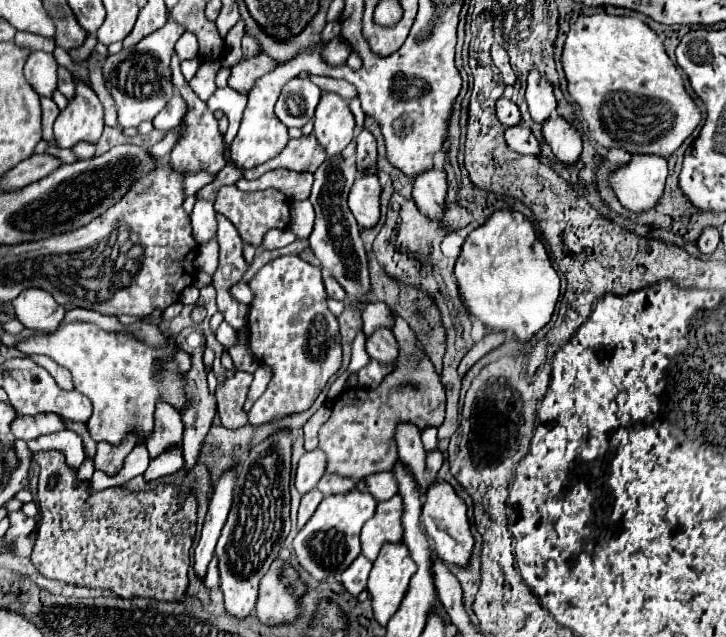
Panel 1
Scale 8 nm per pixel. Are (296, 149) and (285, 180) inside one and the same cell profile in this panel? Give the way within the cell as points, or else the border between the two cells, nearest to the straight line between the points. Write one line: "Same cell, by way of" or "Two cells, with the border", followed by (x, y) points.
Two cells, with the border (244, 179), (256, 180), (263, 176), (263, 174), (277, 168), (286, 168), (287, 170), (302, 173), (313, 173)

